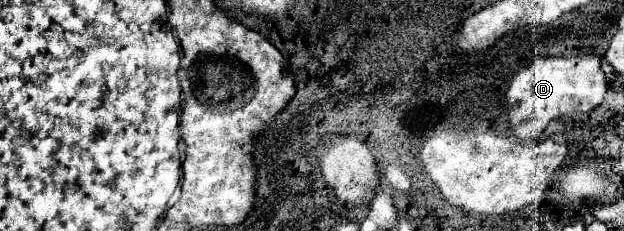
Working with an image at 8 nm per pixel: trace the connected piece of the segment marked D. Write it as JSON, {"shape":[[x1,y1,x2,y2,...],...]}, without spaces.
{"shape":[[596,54,538,56,526,64,510,82,506,92,510,126,520,140,532,142,542,134,550,120,572,112,588,112,600,106,606,90,608,78]]}

